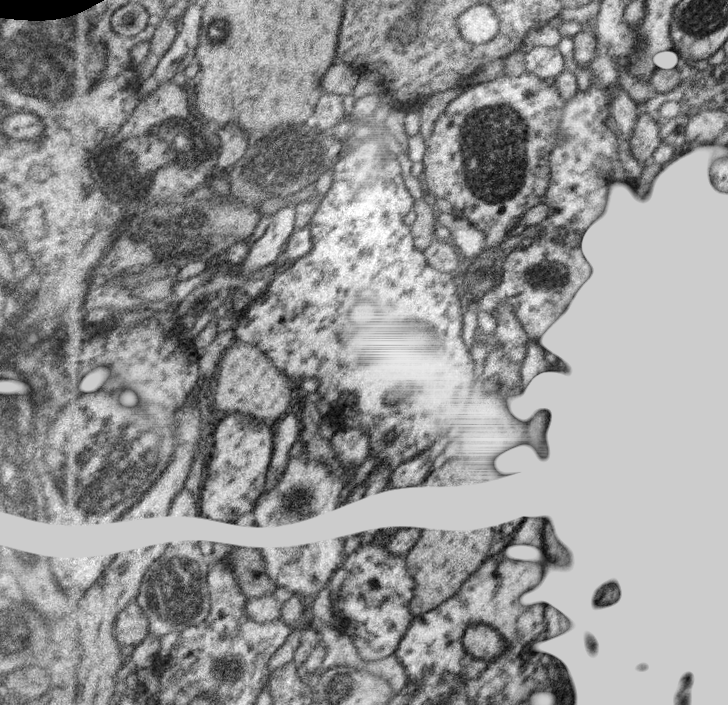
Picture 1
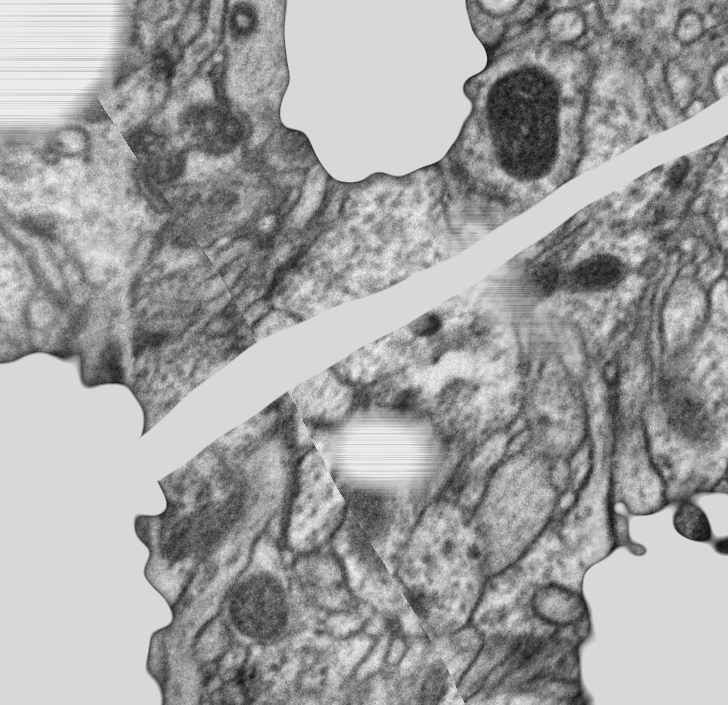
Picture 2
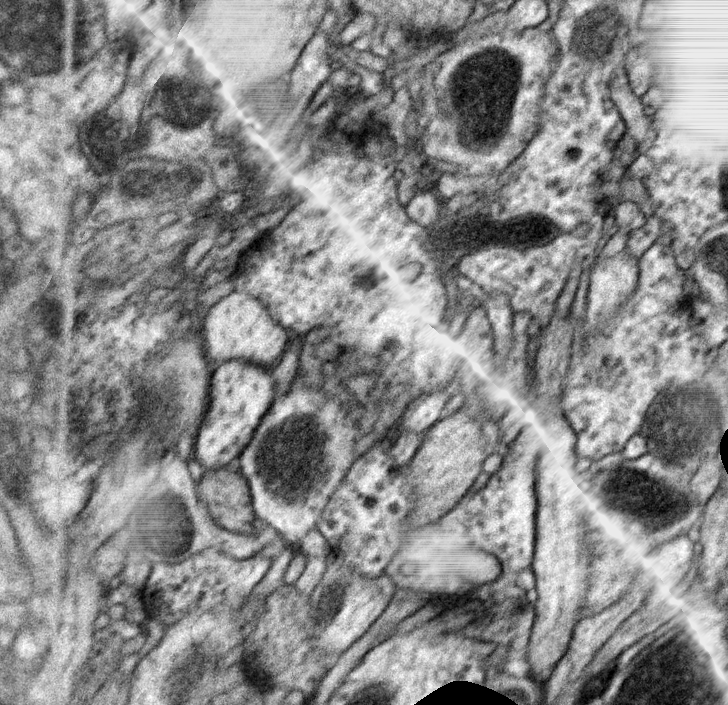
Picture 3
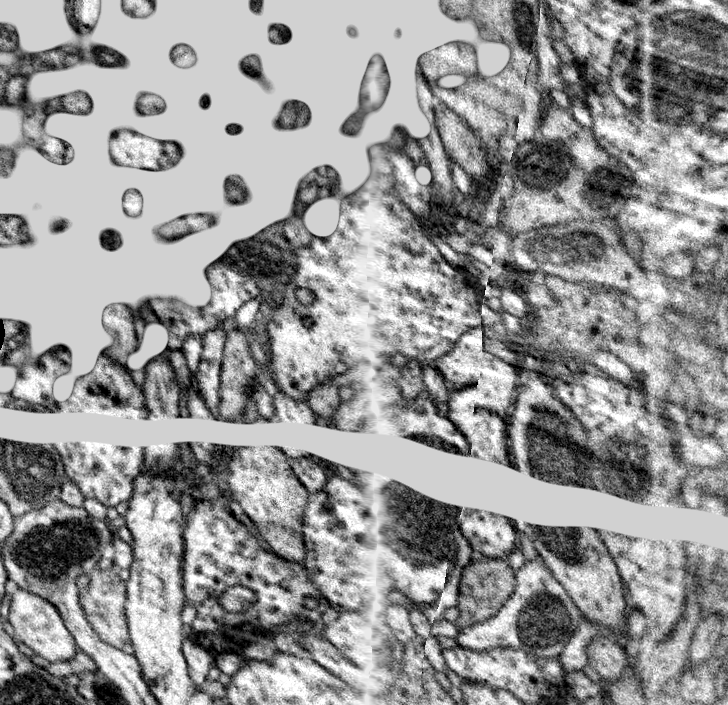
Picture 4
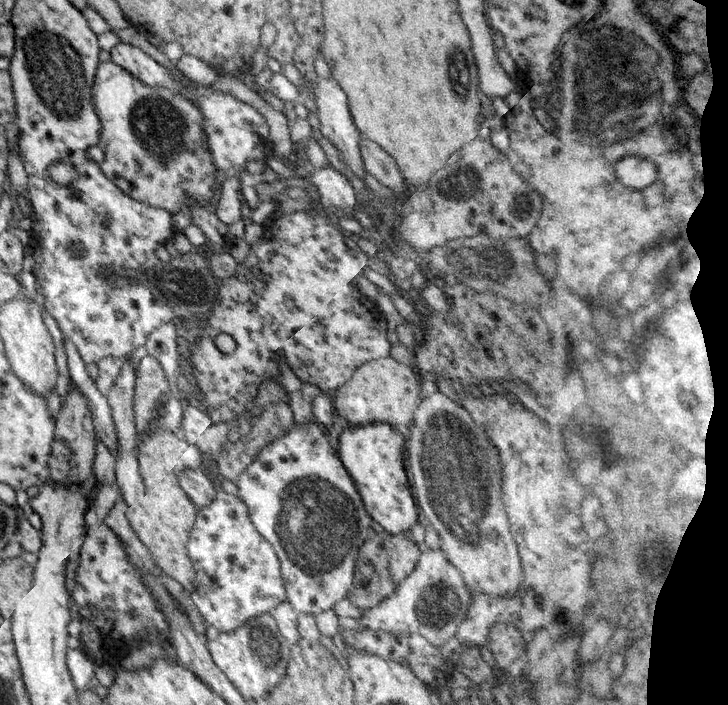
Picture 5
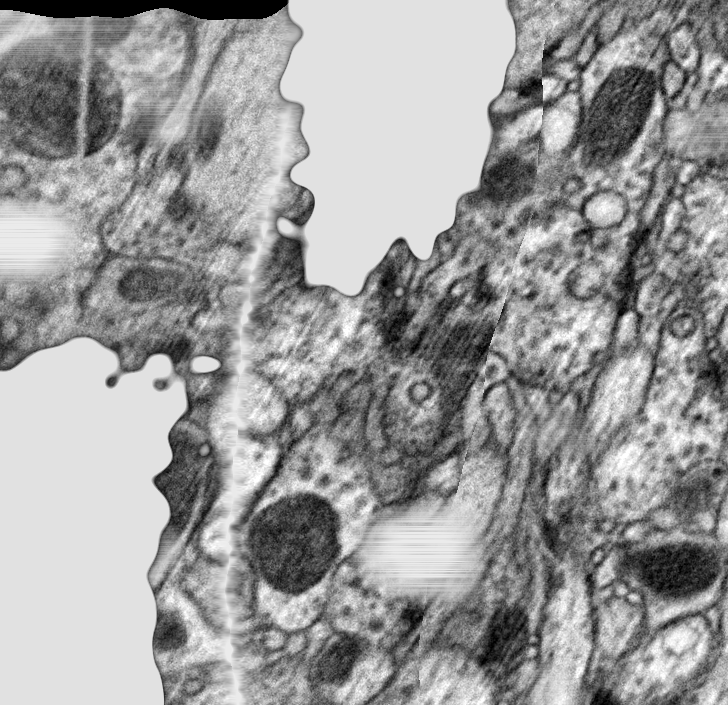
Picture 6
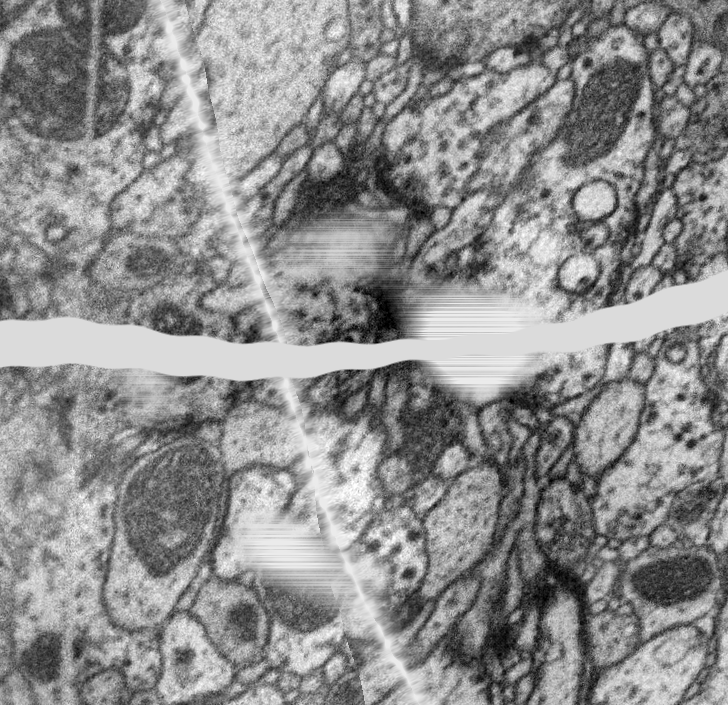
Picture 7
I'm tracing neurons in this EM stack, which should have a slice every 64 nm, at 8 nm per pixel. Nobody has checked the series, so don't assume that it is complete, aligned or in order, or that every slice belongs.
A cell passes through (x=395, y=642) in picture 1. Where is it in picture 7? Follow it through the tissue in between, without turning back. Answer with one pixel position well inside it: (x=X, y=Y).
(x=375, y=590)

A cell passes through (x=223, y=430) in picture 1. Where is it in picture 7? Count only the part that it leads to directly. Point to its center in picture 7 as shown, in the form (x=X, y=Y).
(x=260, y=498)

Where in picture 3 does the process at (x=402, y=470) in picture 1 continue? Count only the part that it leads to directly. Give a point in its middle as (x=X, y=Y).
(x=420, y=416)

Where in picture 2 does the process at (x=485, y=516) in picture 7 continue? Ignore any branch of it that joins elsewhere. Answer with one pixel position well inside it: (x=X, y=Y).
(x=519, y=497)

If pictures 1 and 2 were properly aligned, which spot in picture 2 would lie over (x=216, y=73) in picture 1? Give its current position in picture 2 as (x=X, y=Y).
(x=244, y=57)

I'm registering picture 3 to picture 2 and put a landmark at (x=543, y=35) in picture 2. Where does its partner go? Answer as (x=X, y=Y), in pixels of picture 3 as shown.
(x=508, y=19)

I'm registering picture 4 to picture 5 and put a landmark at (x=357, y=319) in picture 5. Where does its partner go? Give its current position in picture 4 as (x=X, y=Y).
(x=454, y=290)

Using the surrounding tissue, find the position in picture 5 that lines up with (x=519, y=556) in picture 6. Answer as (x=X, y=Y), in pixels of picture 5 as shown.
(x=93, y=547)

